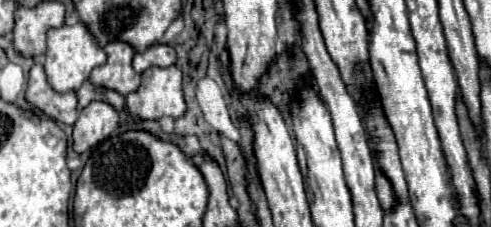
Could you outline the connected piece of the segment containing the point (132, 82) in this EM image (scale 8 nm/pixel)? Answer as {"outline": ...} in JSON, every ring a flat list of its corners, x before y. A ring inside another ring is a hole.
{"outline":[[113,41,113,43,105,45,105,53,107,53,107,63,93,69,89,75,89,81,95,87,113,89,121,95,129,95,129,93,137,91,141,77,131,67,131,59,133,59,135,51,127,43]]}

